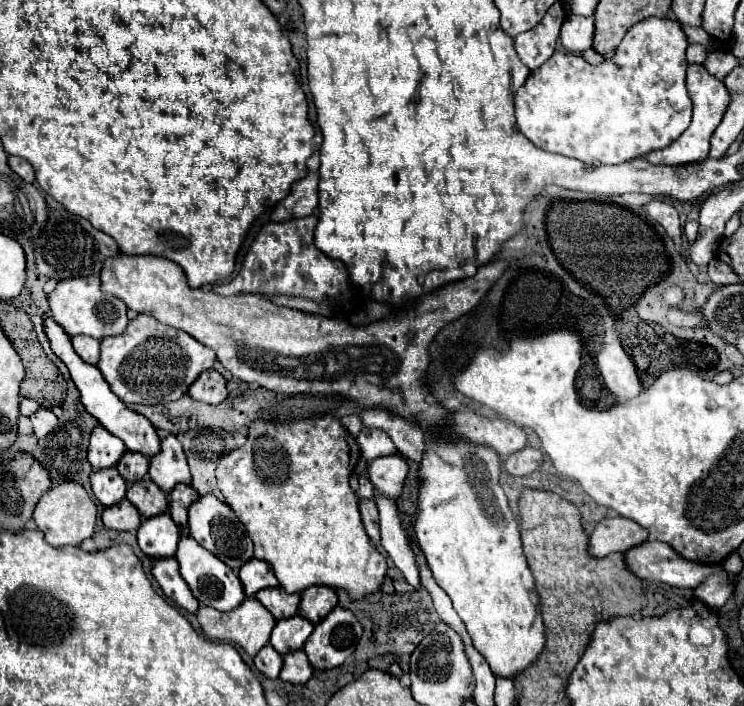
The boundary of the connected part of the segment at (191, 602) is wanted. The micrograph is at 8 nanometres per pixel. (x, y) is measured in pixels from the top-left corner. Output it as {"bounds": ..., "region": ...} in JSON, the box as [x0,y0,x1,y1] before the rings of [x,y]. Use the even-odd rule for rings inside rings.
{"bounds":[152,558,198,612],"region":[[[176,558],[156,560],[154,568],[152,568],[152,574],[158,580],[160,588],[164,590],[164,594],[172,602],[176,602],[180,608],[184,608],[188,612],[196,612],[198,610],[198,600],[190,594],[190,588],[186,586],[186,582],[182,582]]]}

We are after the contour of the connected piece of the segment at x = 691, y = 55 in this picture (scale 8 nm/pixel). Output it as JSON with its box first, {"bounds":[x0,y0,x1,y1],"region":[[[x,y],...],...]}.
{"bounds":[686,44,708,64],"region":[[[690,44],[686,56],[688,56],[688,62],[690,64],[704,64],[708,52],[706,52],[706,48],[702,44]]]}

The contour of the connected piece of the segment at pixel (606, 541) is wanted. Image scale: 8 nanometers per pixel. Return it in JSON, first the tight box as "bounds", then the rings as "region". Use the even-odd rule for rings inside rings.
{"bounds":[590,516,648,558],"region":[[[622,516],[604,518],[590,534],[590,554],[602,558],[612,552],[628,552],[630,548],[646,540],[648,540],[646,530],[638,526],[634,520]]]}

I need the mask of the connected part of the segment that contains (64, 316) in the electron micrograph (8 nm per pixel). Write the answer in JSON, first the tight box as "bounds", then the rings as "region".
{"bounds":[50,278,128,340],"region":[[[72,278],[58,282],[56,290],[50,294],[50,310],[52,318],[66,330],[68,336],[92,336],[96,340],[102,340],[106,336],[124,334],[128,316],[126,316],[126,304],[110,294],[104,294],[100,290],[100,278]]]}

